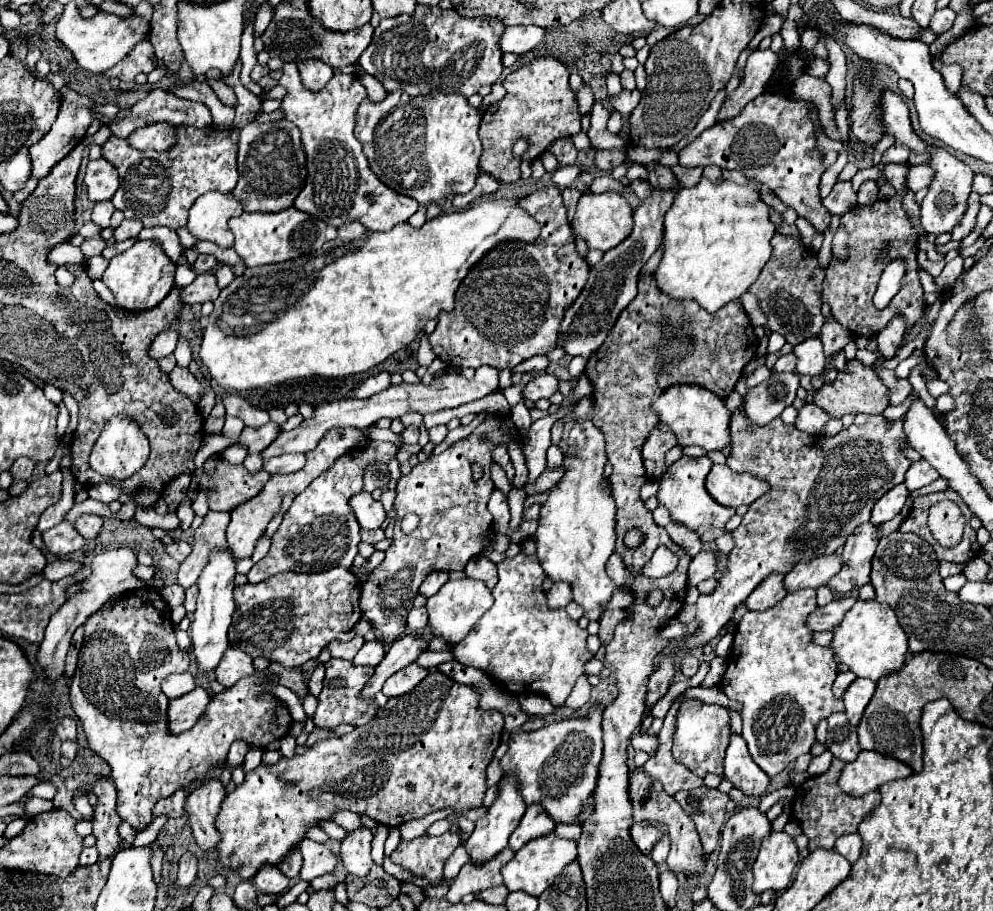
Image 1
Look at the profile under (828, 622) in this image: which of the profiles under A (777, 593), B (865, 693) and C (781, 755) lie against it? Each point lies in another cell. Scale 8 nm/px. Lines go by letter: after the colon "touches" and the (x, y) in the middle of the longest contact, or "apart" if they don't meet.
A: apart
B: apart
C: touches (807, 617)

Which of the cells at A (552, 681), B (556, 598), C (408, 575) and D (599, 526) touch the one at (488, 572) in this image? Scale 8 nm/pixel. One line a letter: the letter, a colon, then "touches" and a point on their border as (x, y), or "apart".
A: touches (497, 577)
B: apart
C: touches (469, 560)
D: apart

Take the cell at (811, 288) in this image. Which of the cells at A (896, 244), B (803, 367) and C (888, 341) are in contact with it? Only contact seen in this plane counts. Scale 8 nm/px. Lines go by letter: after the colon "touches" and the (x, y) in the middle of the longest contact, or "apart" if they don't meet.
A: touches (821, 286)
B: touches (806, 338)
C: apart

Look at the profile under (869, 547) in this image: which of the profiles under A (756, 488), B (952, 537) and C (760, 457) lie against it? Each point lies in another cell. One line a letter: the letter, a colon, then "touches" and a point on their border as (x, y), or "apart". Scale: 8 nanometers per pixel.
A: apart
B: apart
C: touches (854, 530)

